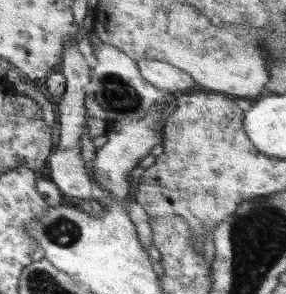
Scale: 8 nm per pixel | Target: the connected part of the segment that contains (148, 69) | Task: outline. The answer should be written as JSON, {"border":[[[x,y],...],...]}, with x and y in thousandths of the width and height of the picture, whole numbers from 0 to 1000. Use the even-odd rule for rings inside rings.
{"border":[[[479,204],[483,238],[531,293],[570,313],[703,303],[647,238],[556,204]]]}

